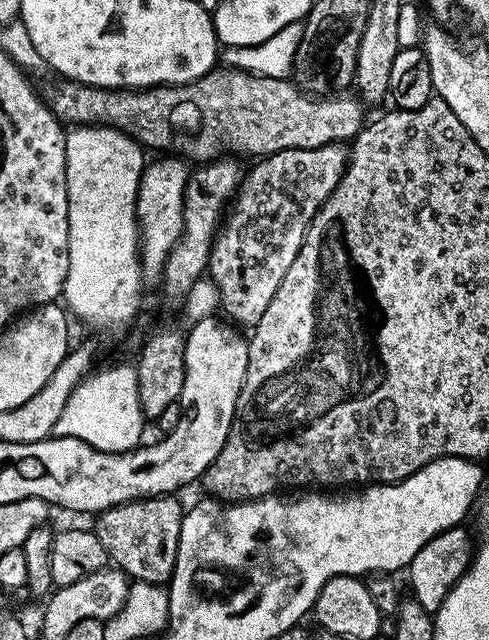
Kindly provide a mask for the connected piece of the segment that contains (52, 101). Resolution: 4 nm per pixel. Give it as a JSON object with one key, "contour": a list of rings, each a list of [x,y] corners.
{"contour":[[[226,66],[212,68],[207,74],[203,74],[203,78],[193,80],[189,84],[170,84],[140,90],[96,88],[90,84],[75,84],[66,79],[57,83],[61,84],[50,90],[47,103],[58,120],[66,125],[118,128],[146,149],[170,148],[173,151],[170,153],[186,161],[219,160],[230,154],[237,154],[233,152],[242,152],[245,156],[253,156],[252,158],[264,158],[272,152],[292,148],[318,148],[349,142],[362,131],[367,120],[364,112],[366,109],[356,95],[310,94],[301,91],[292,79],[267,78],[254,72]]]}

